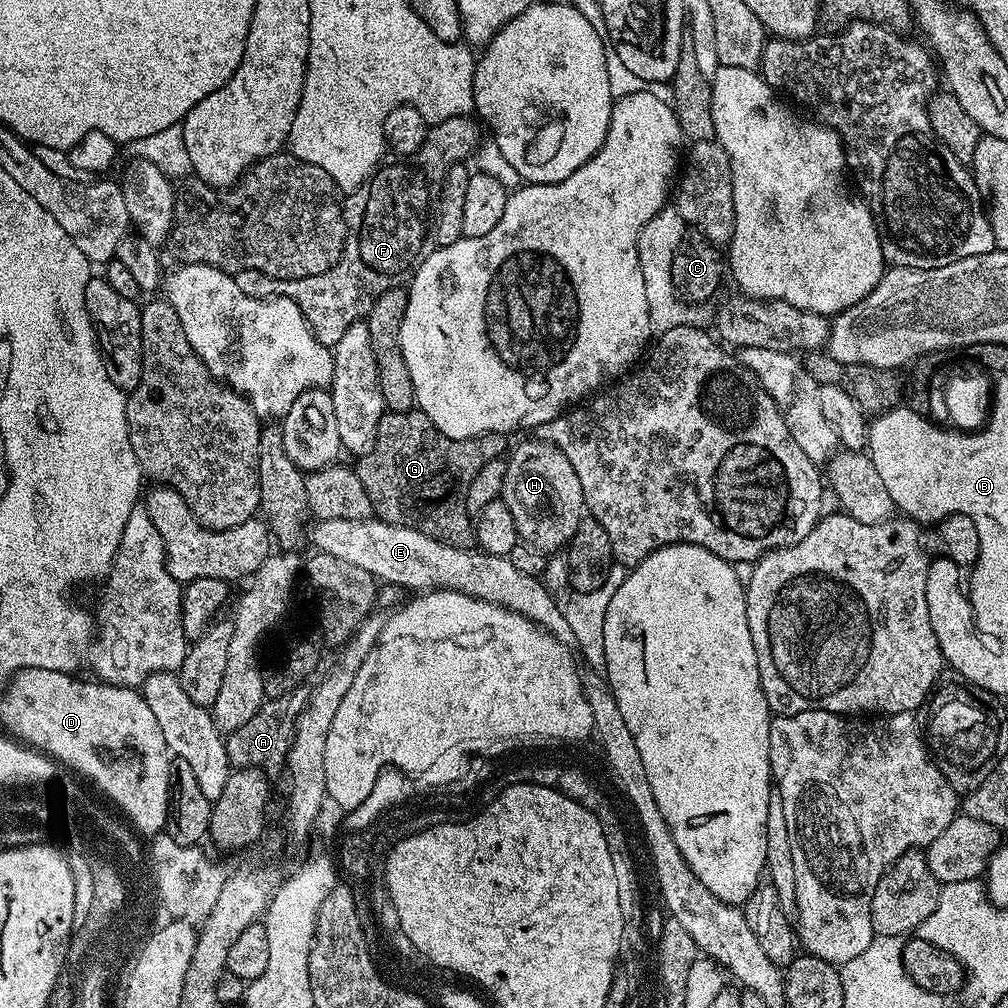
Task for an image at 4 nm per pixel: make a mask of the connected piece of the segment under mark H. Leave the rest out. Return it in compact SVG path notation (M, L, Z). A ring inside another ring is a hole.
M535 438L511 449L504 466L502 499L514 514L521 541L540 552L556 554L567 549L578 526L586 519L582 482L574 474L566 454L554 446Z

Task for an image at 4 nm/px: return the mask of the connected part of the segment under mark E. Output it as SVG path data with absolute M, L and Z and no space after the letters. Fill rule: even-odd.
M334 518L333 520L316 520L313 523L313 528L310 528L310 544L312 540L312 548L317 552L325 552L326 554L334 554L334 558L342 558L345 562L352 563L353 566L358 566L362 570L366 570L371 576L376 577L377 581L386 584L397 584L398 587L411 590L411 588L416 588L412 590L443 590L445 592L461 592L467 596L473 596L478 600L485 600L491 604L497 604L503 608L509 608L512 612L522 612L529 620L533 620L535 624L540 625L545 632L550 632L555 638L555 640L560 640L566 645L571 645L573 643L572 634L570 630L570 625L566 622L564 613L562 611L561 605L558 603L556 605L556 600L551 591L546 587L543 579L531 576L528 572L523 572L518 565L515 564L515 559L506 556L495 556L494 554L486 554L477 550L475 547L471 548L455 548L452 545L443 544L440 541L435 541L434 538L427 537L426 534L420 533L418 530L408 529L406 526L390 525L387 524L385 520L377 520L375 518L369 518L367 520L343 520L342 518Z

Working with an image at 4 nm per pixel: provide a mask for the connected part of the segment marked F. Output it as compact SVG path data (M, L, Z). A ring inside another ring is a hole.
M471 115L451 116L445 120L435 121L425 131L424 140L414 152L403 158L397 158L398 160L389 159L381 163L367 180L363 180L353 192L343 197L344 227L348 230L356 228L356 236L349 235L345 239L344 249L328 271L297 280L275 280L258 270L242 270L235 273L238 290L259 300L278 296L292 300L308 320L317 342L329 346L336 345L338 338L342 338L342 334L346 334L346 330L350 330L352 324L367 317L376 299L386 294L386 290L407 285L415 276L416 269L430 248L430 221L434 216L434 205L440 199L442 182L452 167L464 164L467 156L469 159L481 143L482 137L475 123L477 124L477 121Z

